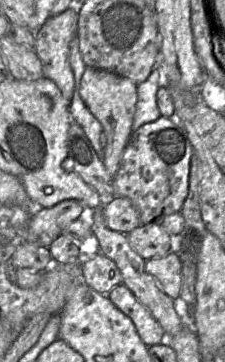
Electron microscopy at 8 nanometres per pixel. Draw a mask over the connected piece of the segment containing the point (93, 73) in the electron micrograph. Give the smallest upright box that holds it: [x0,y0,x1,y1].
[80,67,137,176]

